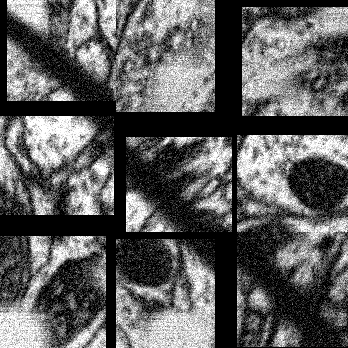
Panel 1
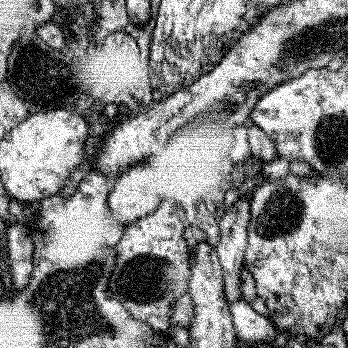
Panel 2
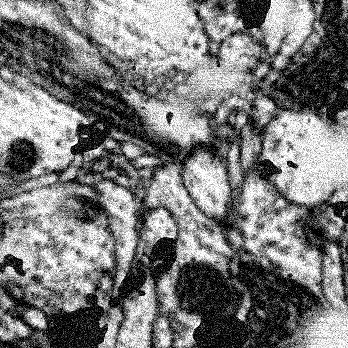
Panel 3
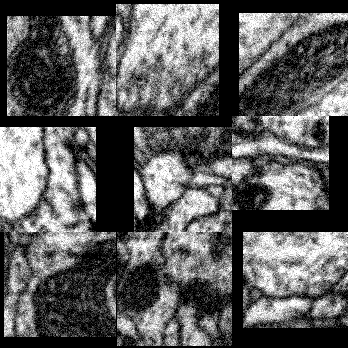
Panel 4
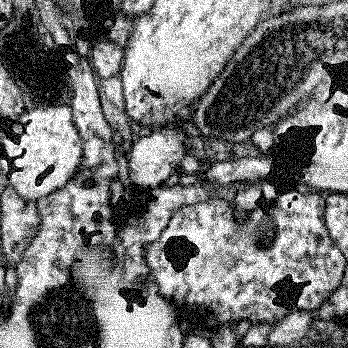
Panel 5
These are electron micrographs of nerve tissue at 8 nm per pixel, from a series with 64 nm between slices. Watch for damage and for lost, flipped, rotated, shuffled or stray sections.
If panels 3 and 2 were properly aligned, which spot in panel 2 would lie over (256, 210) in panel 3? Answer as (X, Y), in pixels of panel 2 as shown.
(91, 200)

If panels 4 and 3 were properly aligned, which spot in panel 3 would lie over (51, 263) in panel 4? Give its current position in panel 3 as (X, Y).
(303, 274)

